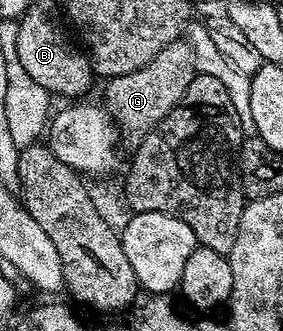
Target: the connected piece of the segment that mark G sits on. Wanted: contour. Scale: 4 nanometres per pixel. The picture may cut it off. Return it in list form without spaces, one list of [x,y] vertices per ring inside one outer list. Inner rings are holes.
[[[179,39],[168,46],[162,48],[158,55],[150,59],[150,63],[146,63],[144,67],[131,71],[128,75],[118,75],[111,78],[107,82],[108,90],[105,91],[104,97],[106,108],[118,130],[119,136],[129,141],[132,147],[139,145],[140,140],[152,130],[162,119],[166,119],[166,115],[170,115],[170,111],[174,111],[174,107],[186,95],[186,91],[190,87],[190,83],[196,78],[196,56],[191,45],[187,40]]]

